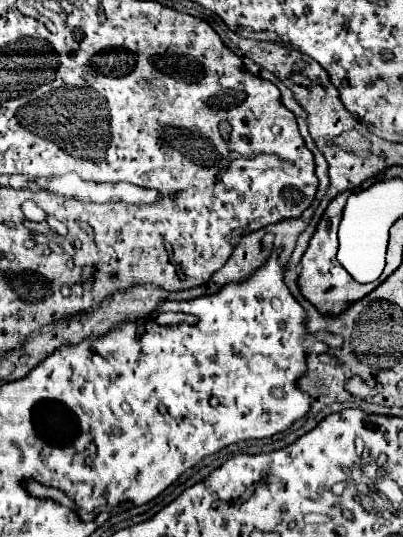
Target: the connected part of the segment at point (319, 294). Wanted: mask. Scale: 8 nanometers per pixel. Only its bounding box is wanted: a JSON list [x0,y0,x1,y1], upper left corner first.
[299,194,375,316]

